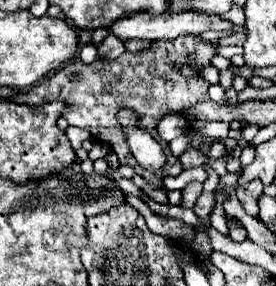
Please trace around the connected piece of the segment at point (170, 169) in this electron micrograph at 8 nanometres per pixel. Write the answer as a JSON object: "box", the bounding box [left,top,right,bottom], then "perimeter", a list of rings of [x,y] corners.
{"box":[161,142,183,176],"perimeter":[[[161,142],[161,146],[163,146],[163,150],[165,150],[165,158],[167,158],[167,160],[165,160],[165,168],[161,168],[163,176],[177,176],[177,174],[181,174],[183,168],[181,168],[181,164],[171,156],[167,142]]]}

